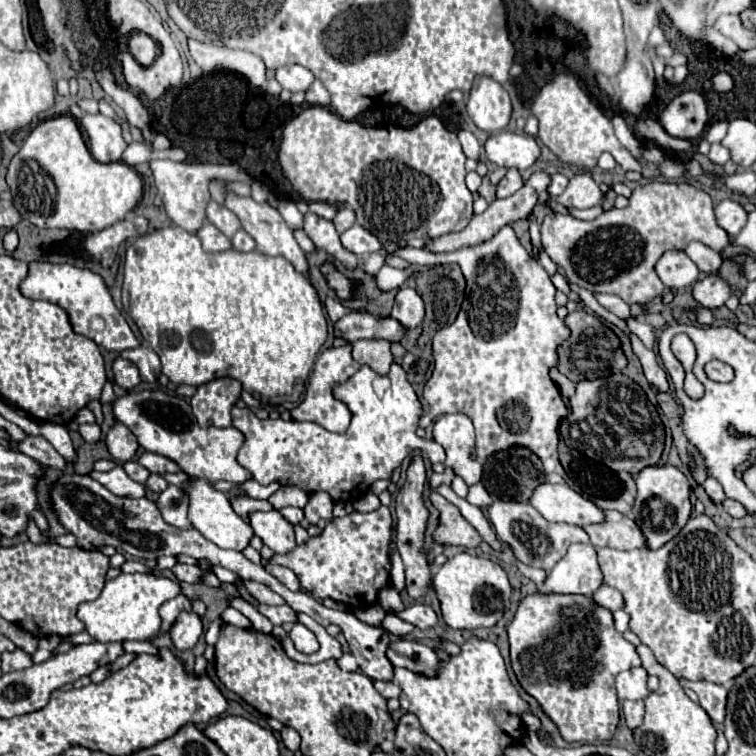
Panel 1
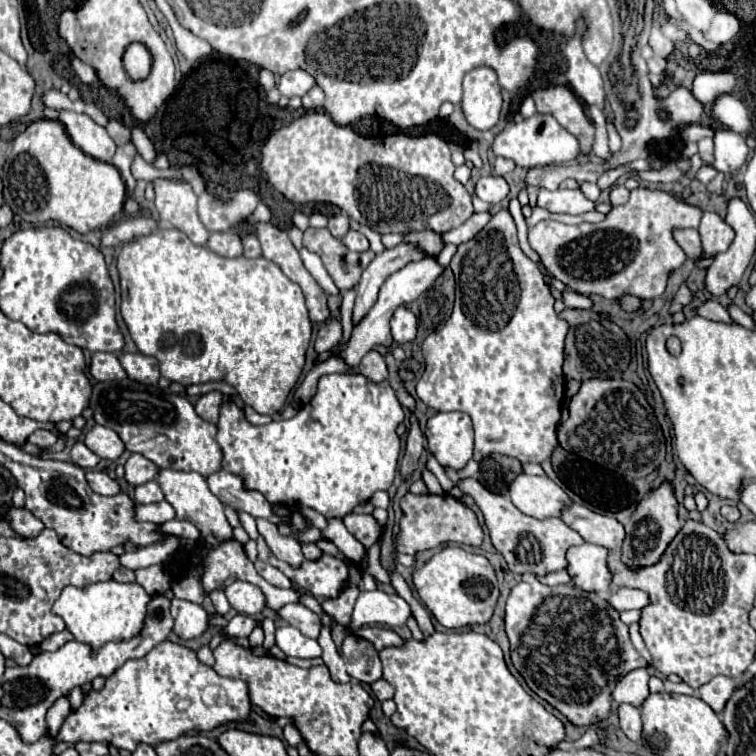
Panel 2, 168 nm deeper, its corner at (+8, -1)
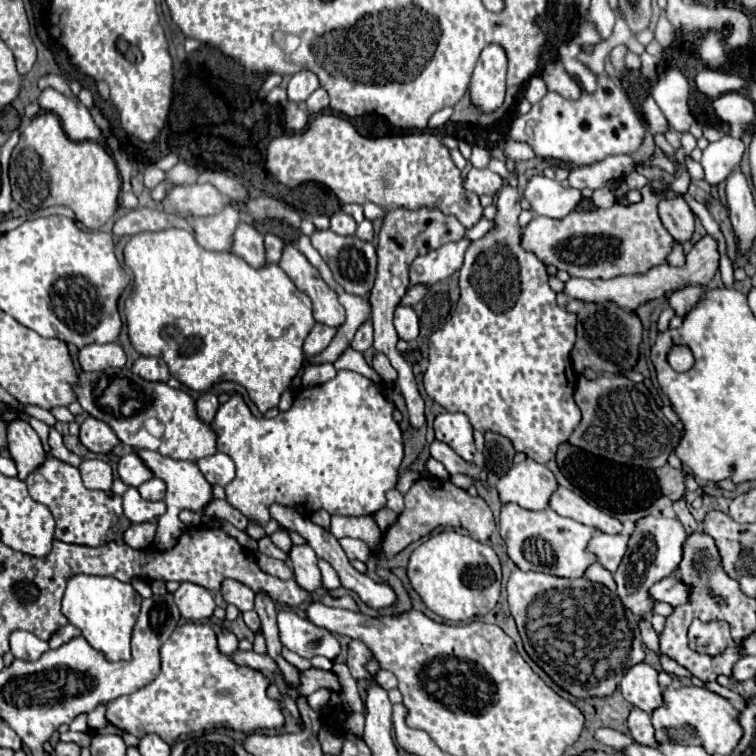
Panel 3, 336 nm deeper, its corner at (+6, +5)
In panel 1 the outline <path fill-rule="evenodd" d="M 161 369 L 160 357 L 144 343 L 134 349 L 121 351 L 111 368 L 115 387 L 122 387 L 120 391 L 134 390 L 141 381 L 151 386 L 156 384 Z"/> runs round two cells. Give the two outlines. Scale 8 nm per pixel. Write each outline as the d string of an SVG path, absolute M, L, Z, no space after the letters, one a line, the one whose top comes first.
M141 343L139 347L121 351L119 356L136 365L141 381L151 386L157 383L162 369L161 359L149 345Z
M118 356L114 360L111 370L114 376L113 382L115 383L115 387L118 389L119 385L122 387L120 391L134 390L141 383L140 373L136 365L121 356Z

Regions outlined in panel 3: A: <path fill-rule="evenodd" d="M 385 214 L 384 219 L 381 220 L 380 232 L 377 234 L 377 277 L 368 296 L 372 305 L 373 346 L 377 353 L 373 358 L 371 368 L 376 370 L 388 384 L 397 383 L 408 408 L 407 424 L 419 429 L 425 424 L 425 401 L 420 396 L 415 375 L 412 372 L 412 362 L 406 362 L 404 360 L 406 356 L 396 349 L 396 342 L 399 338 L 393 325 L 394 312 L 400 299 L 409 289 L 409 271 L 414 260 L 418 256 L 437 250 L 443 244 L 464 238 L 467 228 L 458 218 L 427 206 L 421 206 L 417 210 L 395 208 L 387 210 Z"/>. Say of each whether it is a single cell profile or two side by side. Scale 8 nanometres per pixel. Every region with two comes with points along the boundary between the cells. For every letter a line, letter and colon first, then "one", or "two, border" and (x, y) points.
A: two, border (377, 353), (381, 352), (395, 369), (397, 373), (395, 382)

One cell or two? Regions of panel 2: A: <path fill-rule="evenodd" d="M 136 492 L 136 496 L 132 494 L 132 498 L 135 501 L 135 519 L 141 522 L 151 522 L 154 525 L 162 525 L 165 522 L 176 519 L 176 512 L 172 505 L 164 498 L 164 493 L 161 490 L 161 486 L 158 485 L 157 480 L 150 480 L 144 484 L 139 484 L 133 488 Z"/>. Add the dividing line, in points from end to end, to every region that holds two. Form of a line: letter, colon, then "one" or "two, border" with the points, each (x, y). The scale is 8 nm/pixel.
A: two, border (165, 499), (150, 503), (135, 503)

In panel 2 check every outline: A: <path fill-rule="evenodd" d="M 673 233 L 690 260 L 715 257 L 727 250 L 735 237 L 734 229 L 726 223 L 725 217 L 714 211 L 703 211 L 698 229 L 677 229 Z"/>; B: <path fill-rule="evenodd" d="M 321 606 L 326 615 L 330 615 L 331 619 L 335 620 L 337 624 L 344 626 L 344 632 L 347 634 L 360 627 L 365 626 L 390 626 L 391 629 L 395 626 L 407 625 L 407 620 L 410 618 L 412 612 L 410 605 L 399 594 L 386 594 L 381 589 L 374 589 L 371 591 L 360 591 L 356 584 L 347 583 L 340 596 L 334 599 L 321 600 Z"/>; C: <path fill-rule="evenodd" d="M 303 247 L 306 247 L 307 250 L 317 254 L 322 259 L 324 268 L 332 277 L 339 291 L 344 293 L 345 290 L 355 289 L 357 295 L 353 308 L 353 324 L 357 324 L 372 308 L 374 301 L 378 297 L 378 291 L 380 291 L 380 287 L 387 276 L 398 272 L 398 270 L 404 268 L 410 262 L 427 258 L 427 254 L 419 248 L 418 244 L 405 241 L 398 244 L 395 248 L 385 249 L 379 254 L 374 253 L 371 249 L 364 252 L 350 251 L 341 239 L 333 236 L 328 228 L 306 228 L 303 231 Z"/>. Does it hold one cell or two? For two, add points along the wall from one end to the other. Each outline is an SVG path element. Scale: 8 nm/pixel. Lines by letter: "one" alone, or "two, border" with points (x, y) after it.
A: two, border (698, 229), (701, 243), (702, 256)
B: two, border (360, 591), (351, 606), (350, 621), (345, 627)
C: two, border (377, 254), (362, 271), (355, 288)

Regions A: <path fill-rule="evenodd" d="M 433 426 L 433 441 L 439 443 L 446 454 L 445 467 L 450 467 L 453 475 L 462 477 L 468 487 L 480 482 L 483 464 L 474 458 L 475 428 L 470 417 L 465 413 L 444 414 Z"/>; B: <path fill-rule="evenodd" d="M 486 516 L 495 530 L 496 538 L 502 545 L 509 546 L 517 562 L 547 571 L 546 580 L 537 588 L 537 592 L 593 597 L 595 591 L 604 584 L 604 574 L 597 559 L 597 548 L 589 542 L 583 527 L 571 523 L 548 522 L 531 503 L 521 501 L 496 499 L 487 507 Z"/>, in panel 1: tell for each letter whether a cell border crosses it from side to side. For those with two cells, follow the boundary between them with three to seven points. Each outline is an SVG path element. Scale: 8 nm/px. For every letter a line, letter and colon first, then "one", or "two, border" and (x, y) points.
A: one
B: two, border (588, 542), (573, 543), (548, 572)

